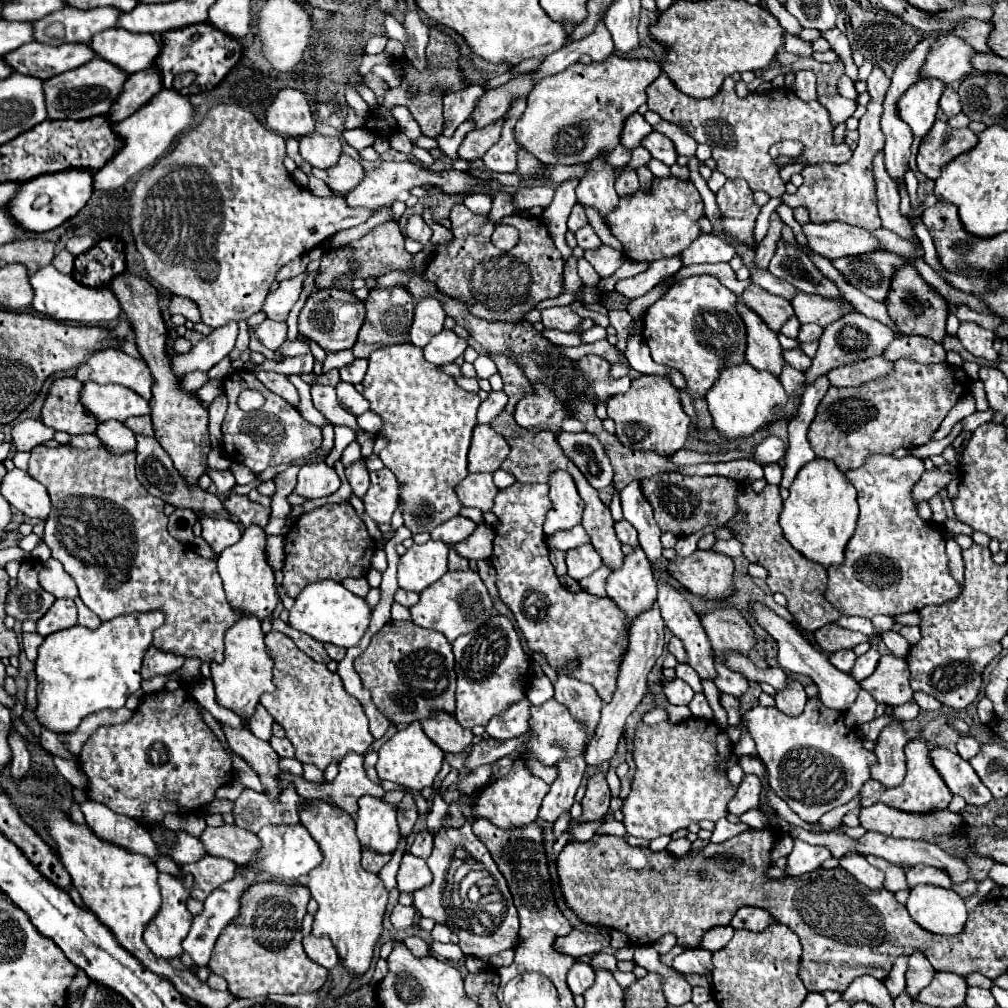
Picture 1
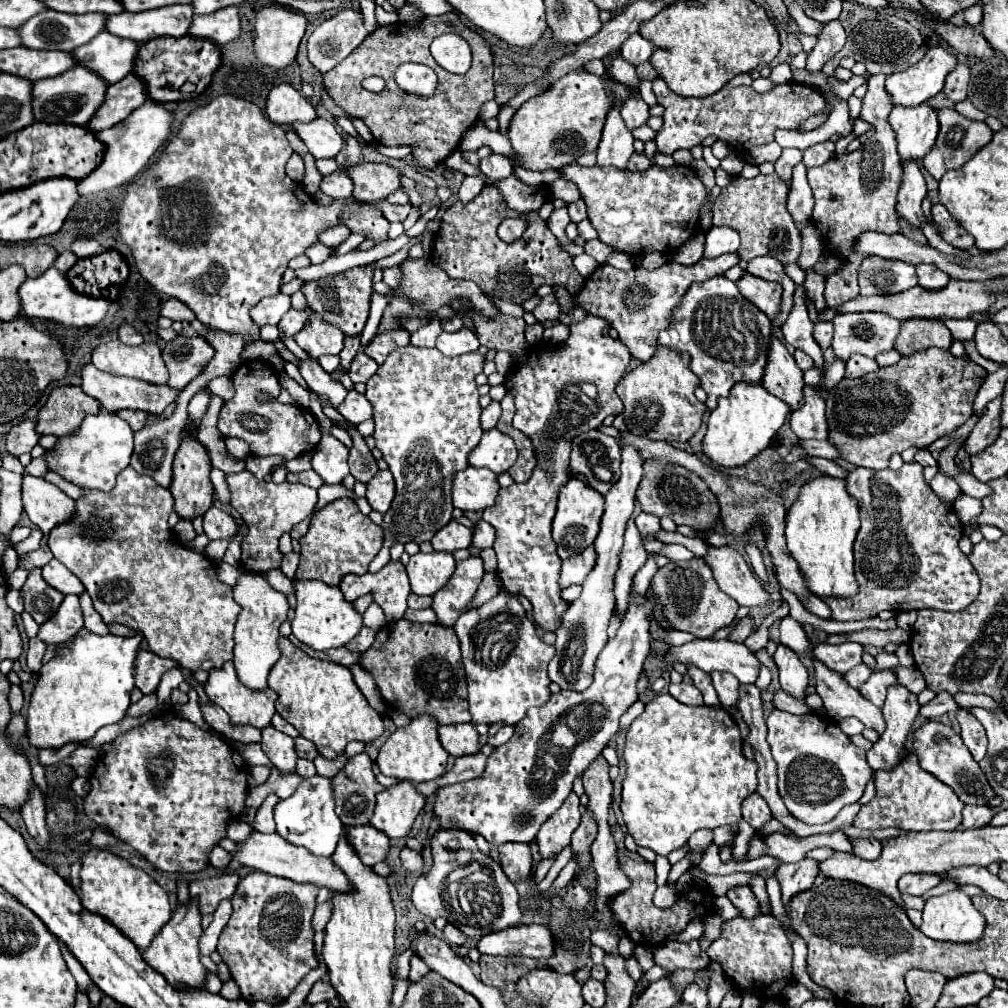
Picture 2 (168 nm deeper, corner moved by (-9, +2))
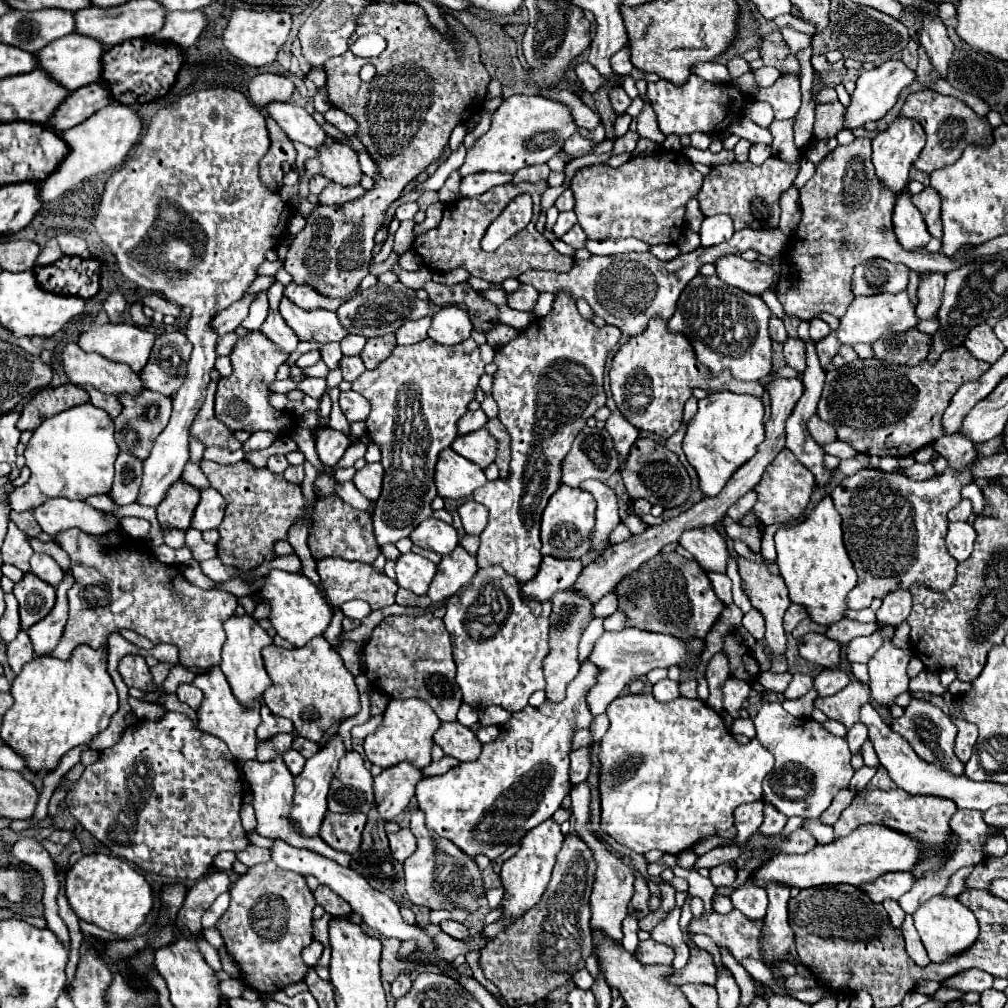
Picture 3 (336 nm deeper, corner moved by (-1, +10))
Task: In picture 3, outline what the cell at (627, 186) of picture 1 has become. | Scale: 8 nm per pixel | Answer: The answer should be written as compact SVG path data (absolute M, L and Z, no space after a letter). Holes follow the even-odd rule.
M628 131L626 135L618 137L616 143L614 143L614 155L620 155L620 153L632 153L634 147L636 147L636 141L638 141L638 133L632 133Z

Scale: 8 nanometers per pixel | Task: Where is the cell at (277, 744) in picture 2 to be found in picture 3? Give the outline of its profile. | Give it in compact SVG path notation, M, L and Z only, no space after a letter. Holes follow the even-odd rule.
M276 755L272 761L266 761L266 763L258 763L258 761L246 761L240 765L242 769L242 775L244 779L250 783L250 789L252 789L252 795L254 795L254 801L252 801L252 807L256 811L256 819L258 819L258 825L256 825L256 831L262 835L262 837L270 837L270 839L282 839L294 847L304 847L304 849L312 849L332 861L336 861L338 865L342 867L348 867L352 857L348 853L340 853L336 849L332 849L330 845L326 845L320 837L302 837L298 833L298 829L294 825L290 825L290 819L288 819L288 811L290 811L290 805L292 805L292 793L294 793L294 777L288 773L286 769L286 763L282 761L282 755Z

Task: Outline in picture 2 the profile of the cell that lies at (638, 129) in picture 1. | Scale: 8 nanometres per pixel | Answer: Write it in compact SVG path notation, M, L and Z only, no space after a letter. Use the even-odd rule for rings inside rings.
M640 97L626 99L620 113L622 113L622 119L624 119L624 123L626 123L628 129L636 129L640 125L646 125L646 121L650 117L648 105Z

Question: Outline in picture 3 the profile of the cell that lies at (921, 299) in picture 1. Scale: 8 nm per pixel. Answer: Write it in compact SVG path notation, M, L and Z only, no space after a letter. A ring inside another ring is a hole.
M914 327L900 333L898 337L877 340L872 349L876 359L898 365L918 365L930 351L930 335Z

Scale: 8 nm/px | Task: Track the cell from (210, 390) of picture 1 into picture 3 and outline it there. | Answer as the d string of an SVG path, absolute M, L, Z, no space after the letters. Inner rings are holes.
M216 383L208 385L208 395L206 401L202 405L202 409L198 411L190 435L198 441L202 441L206 447L220 447L220 449L228 449L228 451L236 451L242 447L240 441L234 439L232 431L216 419L214 415L214 395L216 395Z

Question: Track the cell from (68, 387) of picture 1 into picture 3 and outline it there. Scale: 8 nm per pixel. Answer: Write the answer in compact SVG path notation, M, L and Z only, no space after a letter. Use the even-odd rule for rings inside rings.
M66 383L60 387L44 387L22 409L22 417L16 423L16 427L20 431L26 431L26 429L34 431L44 419L54 417L54 415L58 415L74 405L82 405L82 403L88 403L88 393L72 383Z

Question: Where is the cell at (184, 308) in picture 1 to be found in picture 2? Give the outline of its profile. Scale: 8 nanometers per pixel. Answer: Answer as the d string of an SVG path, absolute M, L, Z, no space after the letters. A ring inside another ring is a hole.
M168 299L162 309L160 309L160 315L162 317L168 317L172 321L194 321L196 317L190 313L190 309L186 309L184 305L180 305L180 301L174 301L174 299Z

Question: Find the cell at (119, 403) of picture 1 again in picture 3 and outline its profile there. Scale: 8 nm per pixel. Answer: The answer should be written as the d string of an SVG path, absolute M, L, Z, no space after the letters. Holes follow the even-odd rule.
M68 343L62 353L68 379L74 385L92 385L106 395L138 395L144 391L142 379L128 365L108 361L96 353L82 351L76 343Z

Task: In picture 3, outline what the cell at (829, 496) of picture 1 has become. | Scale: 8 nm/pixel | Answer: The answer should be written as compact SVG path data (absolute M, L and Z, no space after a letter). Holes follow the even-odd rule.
M826 495L802 523L778 529L774 541L778 551L776 563L790 591L790 601L804 605L810 619L820 625L840 621L846 611L846 595L856 585L856 571L842 543L842 519L834 509L832 497Z

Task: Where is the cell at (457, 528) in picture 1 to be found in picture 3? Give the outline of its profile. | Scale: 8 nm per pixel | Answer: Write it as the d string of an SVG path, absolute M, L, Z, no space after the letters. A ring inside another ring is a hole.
M426 519L422 521L410 535L410 539L414 541L414 545L420 545L424 549L436 551L436 553L450 553L456 545L458 545L458 535L456 529L440 519Z

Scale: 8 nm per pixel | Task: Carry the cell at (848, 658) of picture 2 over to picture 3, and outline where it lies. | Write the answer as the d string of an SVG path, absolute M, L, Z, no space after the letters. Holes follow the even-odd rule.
M806 633L798 639L800 657L820 667L834 667L842 659L842 645L822 633Z

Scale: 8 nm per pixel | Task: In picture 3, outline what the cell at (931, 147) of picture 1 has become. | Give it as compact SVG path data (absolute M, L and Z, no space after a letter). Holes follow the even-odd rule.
M924 89L924 91L918 91L918 93L908 95L908 99L906 99L906 103L904 103L900 115L912 117L912 119L920 121L920 125L924 127L924 131L926 131L926 135L928 135L926 147L922 149L920 157L914 161L916 169L926 171L926 173L936 171L936 169L940 169L940 167L944 167L944 165L954 163L954 161L962 155L964 147L970 145L970 143L986 145L986 141L988 141L988 144L993 141L992 136L990 139L985 137L985 125L988 124L986 119L983 118L983 127L977 127L976 129L980 117L978 117L966 103L962 103L962 101L954 99L954 97L940 95L940 93L930 91L930 89Z

